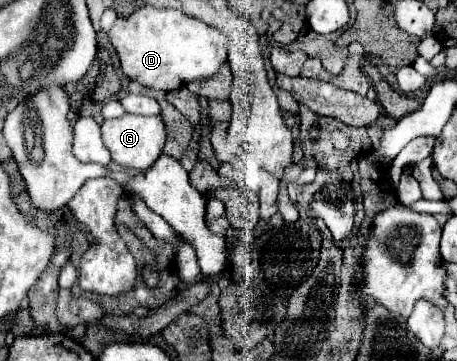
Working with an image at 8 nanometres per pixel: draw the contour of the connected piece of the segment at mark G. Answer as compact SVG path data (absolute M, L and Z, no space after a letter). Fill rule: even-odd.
M123 114L115 120L105 120L101 126L103 142L107 150L111 152L113 162L133 168L133 170L147 170L163 152L165 144L165 124L161 116L135 116L135 114Z

